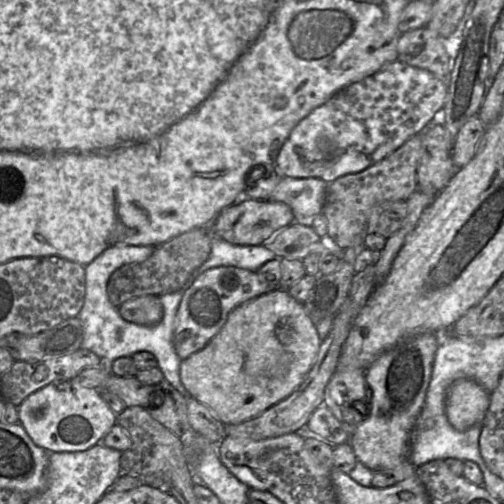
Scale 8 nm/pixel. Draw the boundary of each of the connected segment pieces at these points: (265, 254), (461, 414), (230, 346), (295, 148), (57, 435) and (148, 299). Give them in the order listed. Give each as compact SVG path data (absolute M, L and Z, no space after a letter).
M211 232L211 252L207 260L195 270L181 289L187 289L195 278L208 269L235 266L256 272L276 255L264 245L234 245Z
M458 379L449 387L445 412L451 426L463 432L482 424L490 406L490 394L470 379Z
M276 288L234 308L220 331L201 350L182 360L180 379L189 395L209 408L224 425L256 417L291 395L304 381L320 350L316 326L288 290Z
M399 60L352 83L314 109L291 131L275 167L282 176L319 178L331 183L381 161L408 139L436 122L447 97L447 81Z
M76 380L52 382L30 394L17 408L19 422L32 441L48 453L78 452L100 444L104 436L116 424L117 414L106 404L101 391L82 386Z
M144 295L127 300L118 307L119 314L126 321L153 326L163 318L163 306L159 296Z

